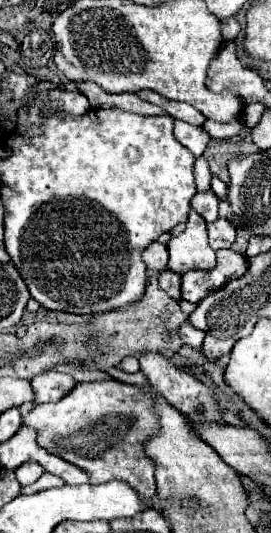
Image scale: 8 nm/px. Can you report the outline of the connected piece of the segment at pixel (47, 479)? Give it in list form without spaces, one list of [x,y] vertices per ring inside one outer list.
[[[44,472],[44,474],[34,482],[34,484],[30,484],[30,486],[22,488],[22,494],[32,494],[32,492],[46,490],[46,488],[56,488],[56,486],[64,486],[64,482],[62,482],[58,476]]]

